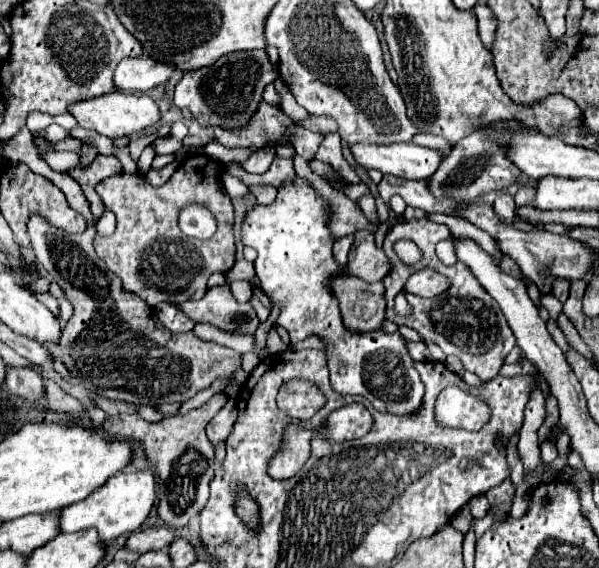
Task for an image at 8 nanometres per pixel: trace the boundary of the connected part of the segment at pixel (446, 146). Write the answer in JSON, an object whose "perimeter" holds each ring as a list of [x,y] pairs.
{"perimeter":[[[419,133],[413,138],[413,143],[439,151],[439,154],[443,159],[449,155],[453,148],[449,141],[444,137],[433,135],[433,133]]]}

